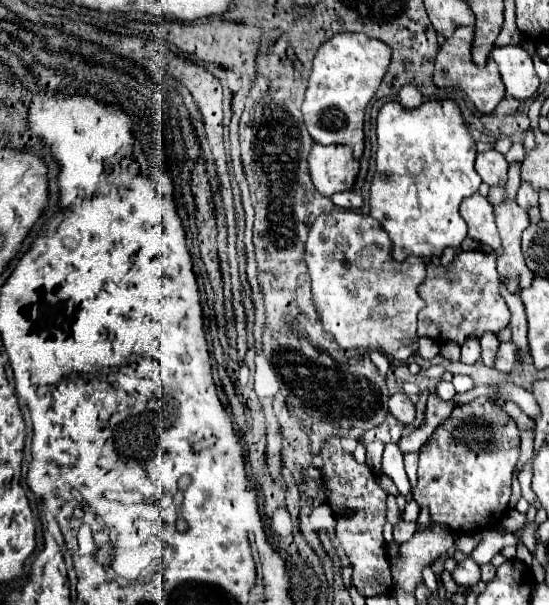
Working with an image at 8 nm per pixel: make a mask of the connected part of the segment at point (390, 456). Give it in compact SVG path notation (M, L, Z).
M385 444L385 452L383 452L383 460L381 460L381 472L387 474L397 490L407 496L411 492L411 484L409 484L409 478L405 474L405 468L403 468L403 454L399 450L397 444Z

